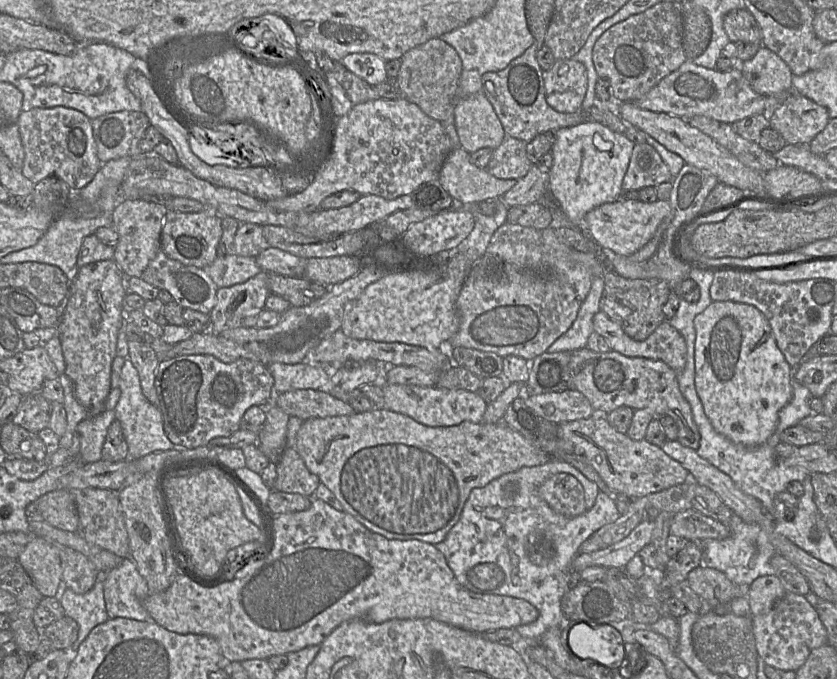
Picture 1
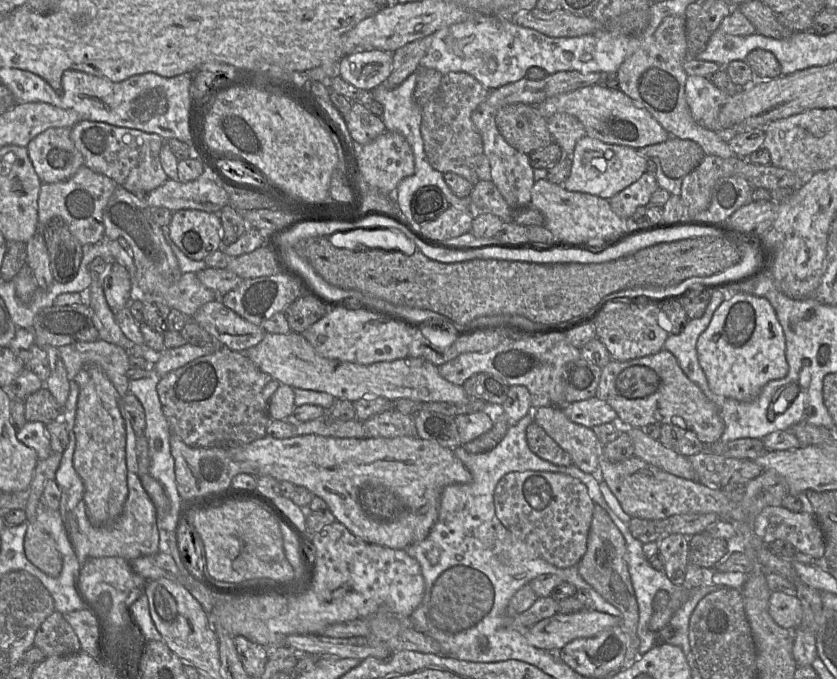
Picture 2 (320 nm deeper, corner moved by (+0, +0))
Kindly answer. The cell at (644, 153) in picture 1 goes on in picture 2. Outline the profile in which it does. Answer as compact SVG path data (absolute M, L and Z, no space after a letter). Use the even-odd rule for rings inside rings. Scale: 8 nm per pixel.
M646 171L636 182L609 199L613 211L623 220L631 218L639 206L650 204L650 198L657 189L655 175Z

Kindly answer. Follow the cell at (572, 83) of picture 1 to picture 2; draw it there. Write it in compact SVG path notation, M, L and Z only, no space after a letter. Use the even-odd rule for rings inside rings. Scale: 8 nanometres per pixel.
M556 113L547 118L547 127L566 156L572 156L576 142L586 136L583 124L574 116Z

